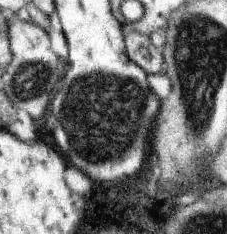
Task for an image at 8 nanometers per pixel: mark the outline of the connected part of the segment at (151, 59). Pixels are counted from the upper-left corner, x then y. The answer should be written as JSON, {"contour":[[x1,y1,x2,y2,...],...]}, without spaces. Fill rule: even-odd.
{"contour":[[129,24,122,25,125,54,145,75,163,72,160,49,151,44,147,35,136,32]]}

